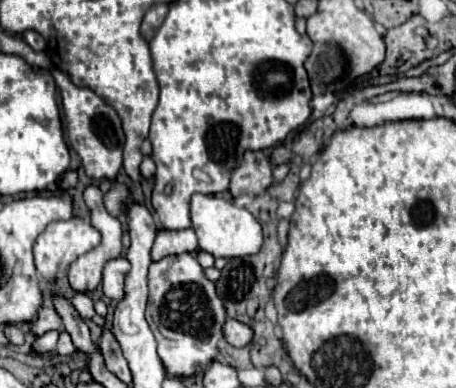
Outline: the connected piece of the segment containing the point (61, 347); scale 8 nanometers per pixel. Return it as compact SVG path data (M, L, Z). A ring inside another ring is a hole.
M62 333L62 335L60 335L56 351L58 351L58 355L62 355L62 357L68 357L68 355L72 355L72 353L76 351L76 349L74 349L74 345L72 345L72 339L70 339L70 335L68 335L68 333Z

